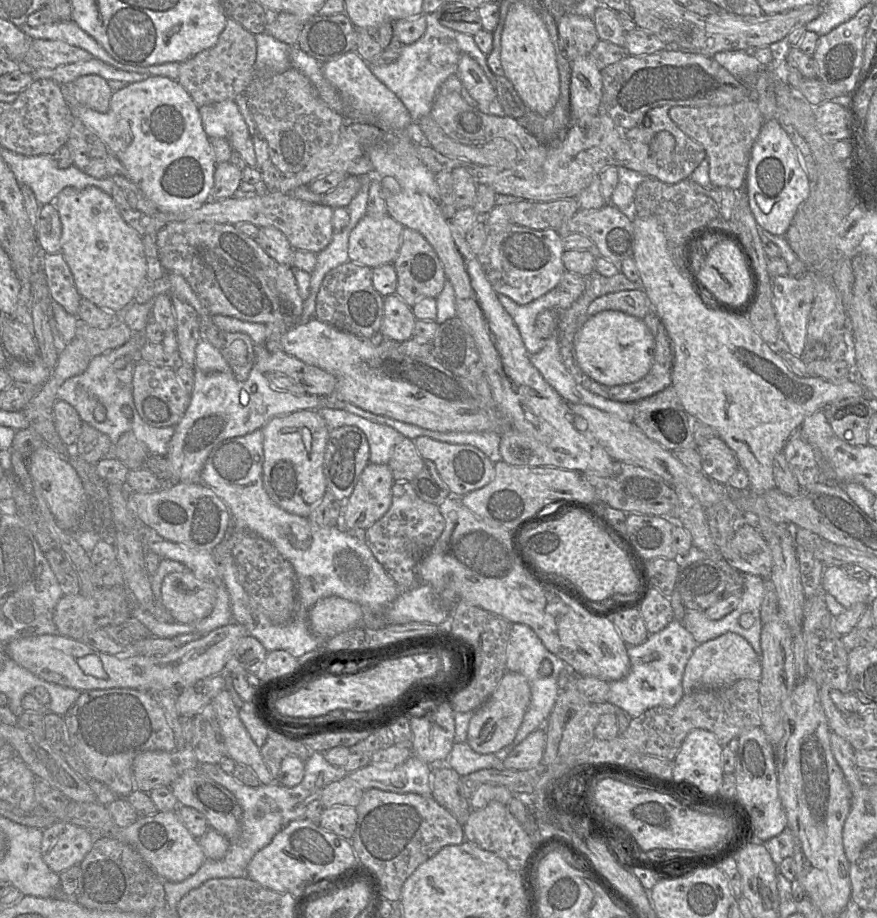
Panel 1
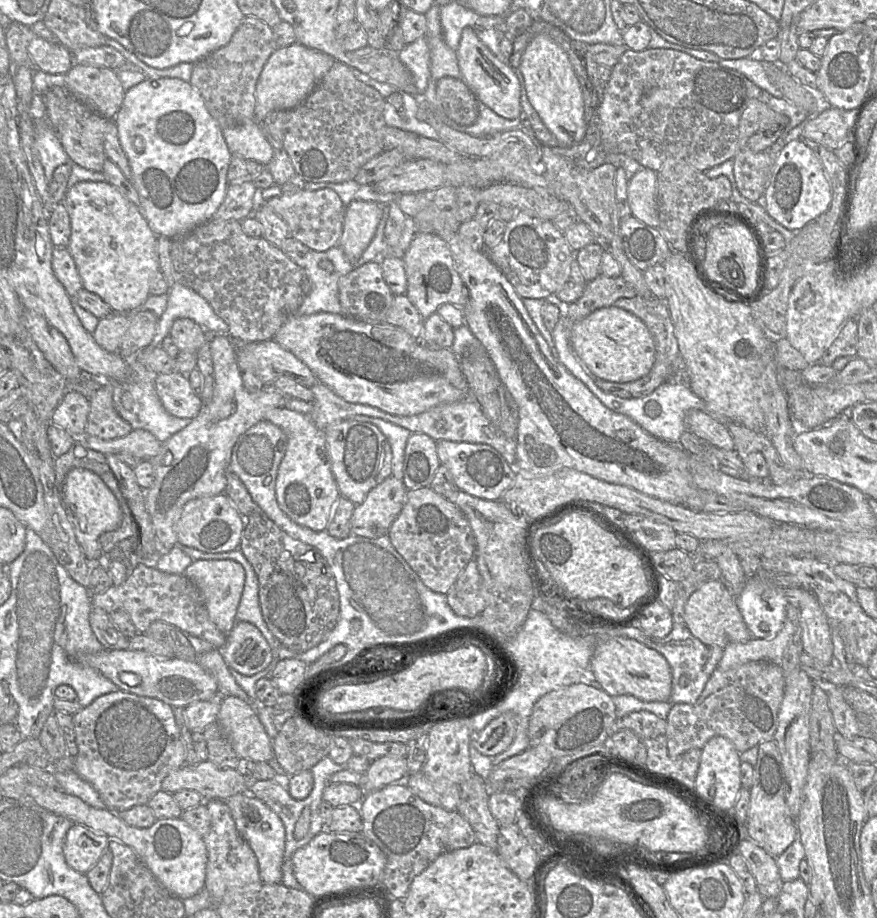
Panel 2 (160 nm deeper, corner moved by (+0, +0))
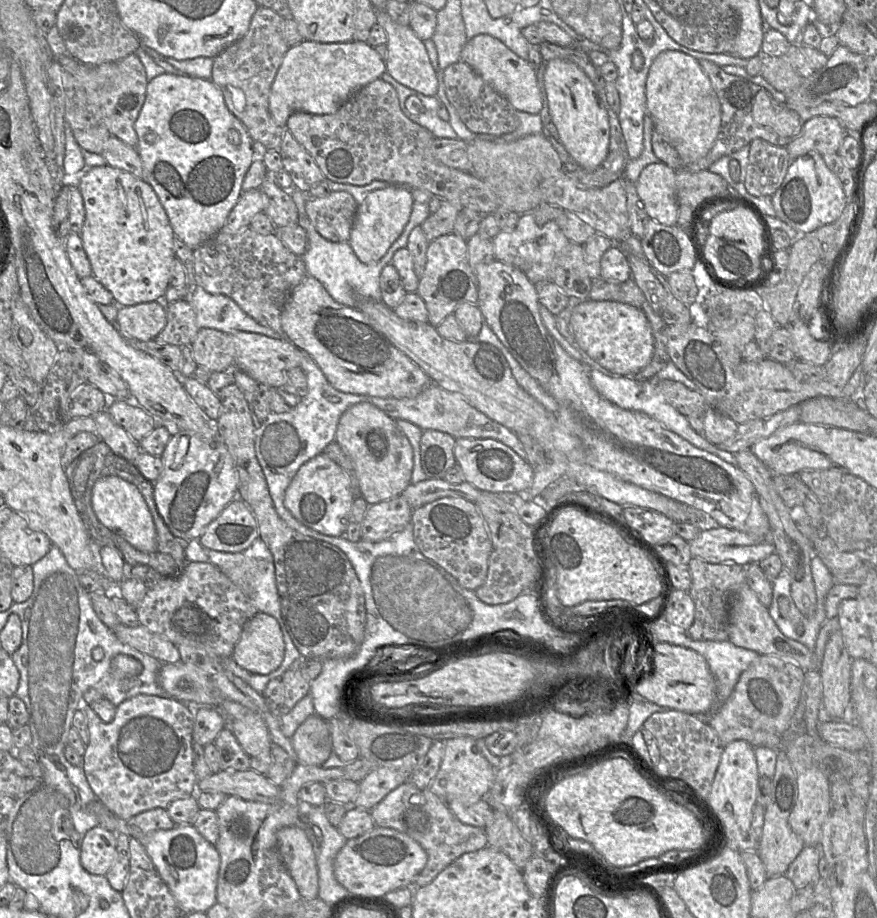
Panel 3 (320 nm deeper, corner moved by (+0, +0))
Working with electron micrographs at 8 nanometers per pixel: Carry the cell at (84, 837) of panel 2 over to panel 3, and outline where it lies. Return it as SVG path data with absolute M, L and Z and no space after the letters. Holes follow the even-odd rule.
M102 826L88 830L83 837L80 863L90 874L105 876L116 860L117 834Z

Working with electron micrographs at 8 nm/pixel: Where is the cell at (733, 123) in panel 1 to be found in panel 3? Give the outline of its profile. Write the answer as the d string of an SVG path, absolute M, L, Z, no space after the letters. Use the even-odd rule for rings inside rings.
M817 116L804 122L798 137L786 148L792 161L812 151L821 155L838 153L847 134L847 130L838 119Z

